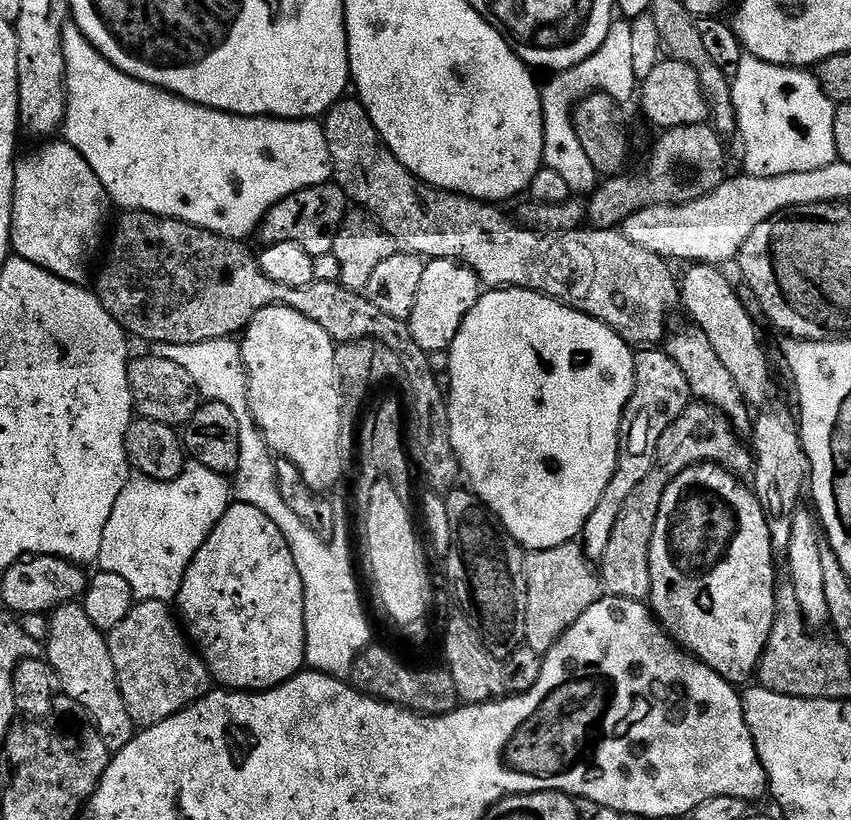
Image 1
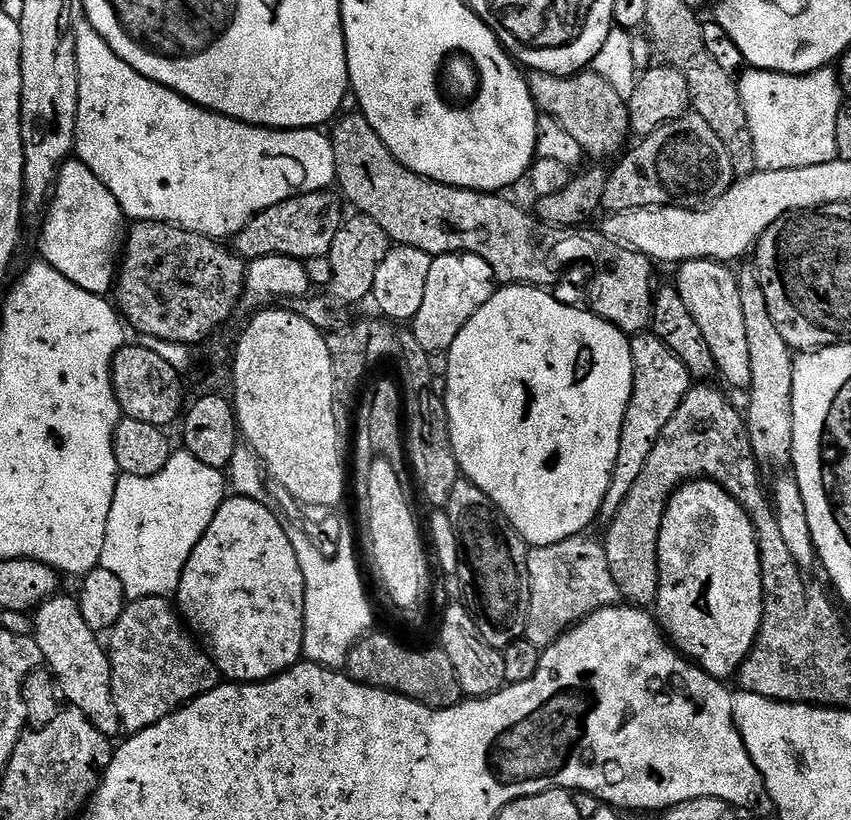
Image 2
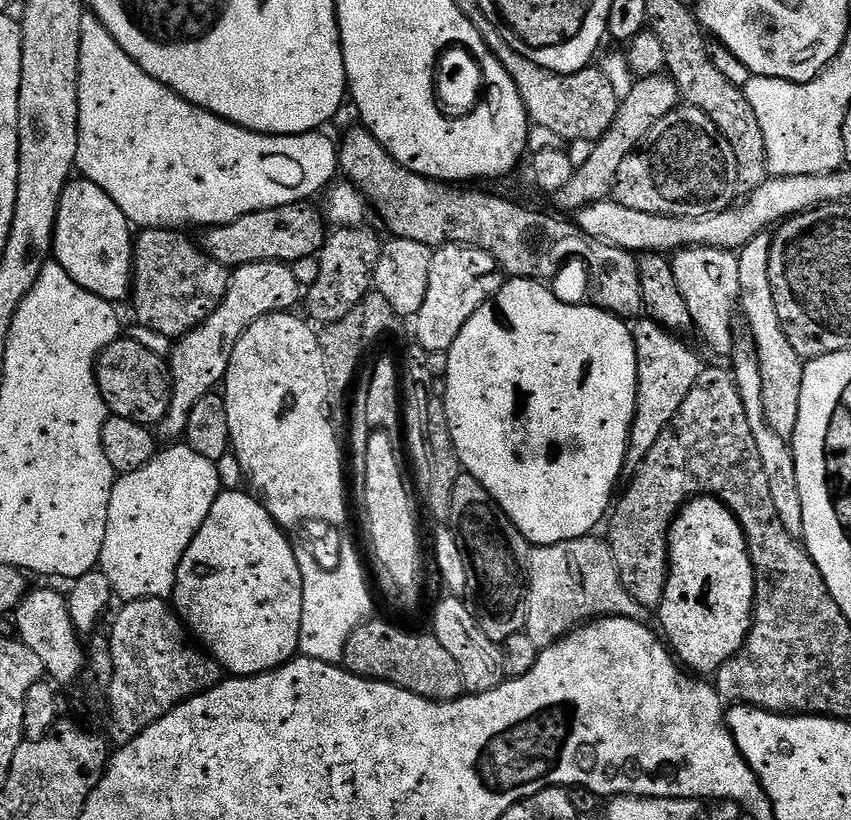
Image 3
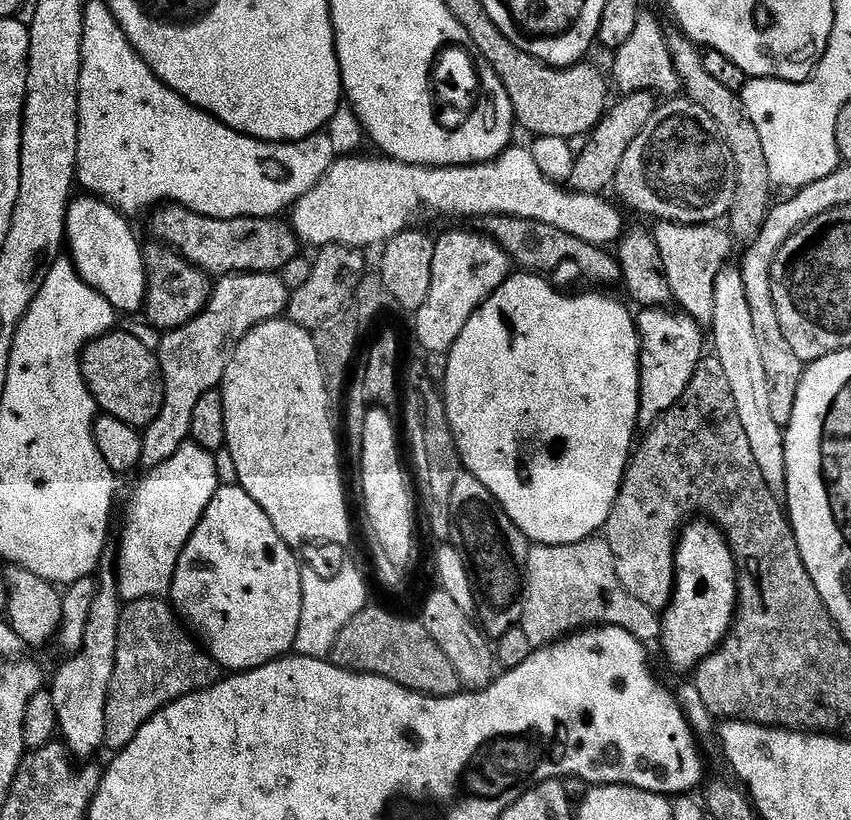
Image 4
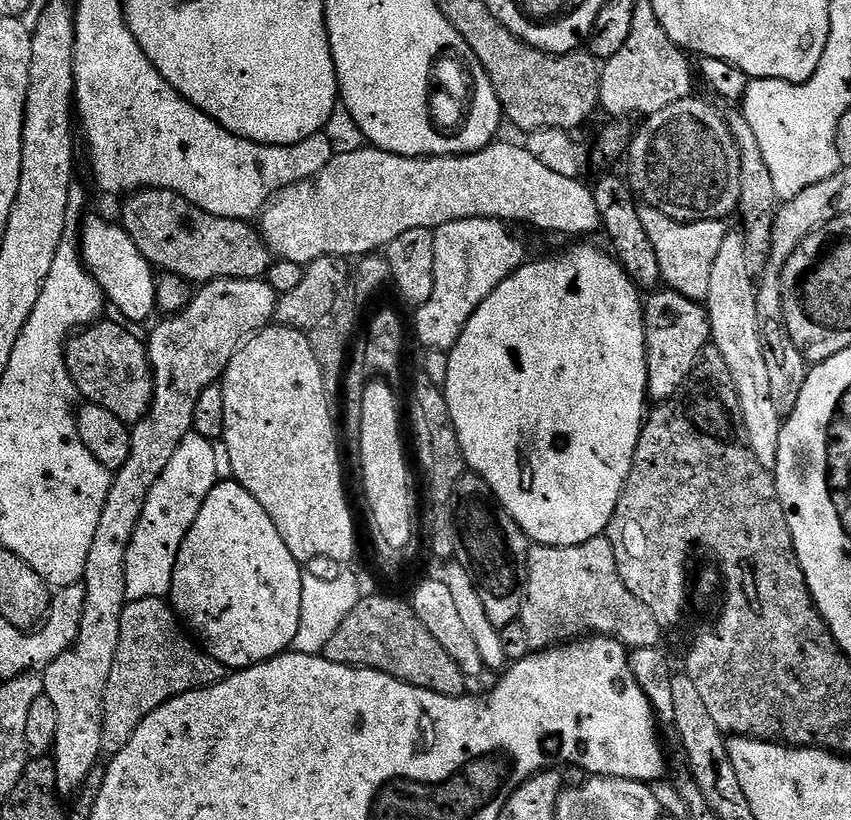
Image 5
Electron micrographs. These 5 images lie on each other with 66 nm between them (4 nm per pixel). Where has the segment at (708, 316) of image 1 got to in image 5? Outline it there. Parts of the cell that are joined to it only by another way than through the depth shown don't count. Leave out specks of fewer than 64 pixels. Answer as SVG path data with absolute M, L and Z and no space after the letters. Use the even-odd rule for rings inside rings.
M644 206L640 209L640 217L642 218L642 227L646 229L646 235L650 238L650 242L654 242L654 250L658 253L658 266L662 266L662 281L671 291L682 294L691 300L698 300L701 302L707 301L710 294L710 273L714 270L714 258L718 258L718 250L722 250L722 242L727 238L730 231L729 225L724 220L694 220L685 222L682 220L675 220L666 214L662 214L659 206Z

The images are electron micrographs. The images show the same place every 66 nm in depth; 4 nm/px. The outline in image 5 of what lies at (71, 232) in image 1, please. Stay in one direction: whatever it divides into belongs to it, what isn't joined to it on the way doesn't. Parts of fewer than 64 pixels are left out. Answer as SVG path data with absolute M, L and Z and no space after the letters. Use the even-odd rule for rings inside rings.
M89 215L83 221L80 233L80 250L83 252L84 267L104 289L107 303L112 304L125 316L129 325L137 326L147 318L156 307L157 273L148 259L134 246L134 238L119 223L107 224L100 216Z

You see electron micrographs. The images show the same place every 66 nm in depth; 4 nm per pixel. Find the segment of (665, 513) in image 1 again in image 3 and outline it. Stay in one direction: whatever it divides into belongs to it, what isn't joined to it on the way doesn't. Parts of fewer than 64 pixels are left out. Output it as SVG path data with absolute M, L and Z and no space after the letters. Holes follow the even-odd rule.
M715 496L692 497L668 531L668 585L658 609L663 639L685 669L711 677L746 642L755 604L756 575L736 516Z

